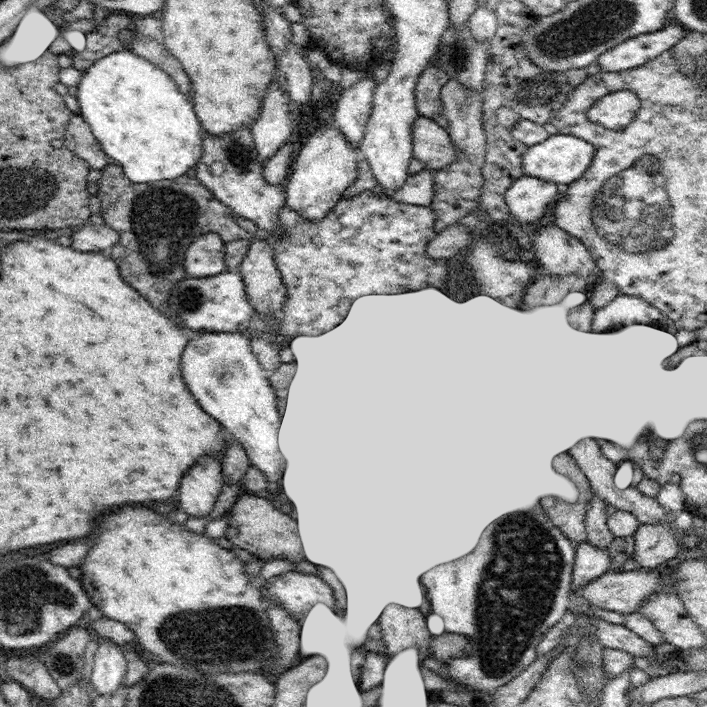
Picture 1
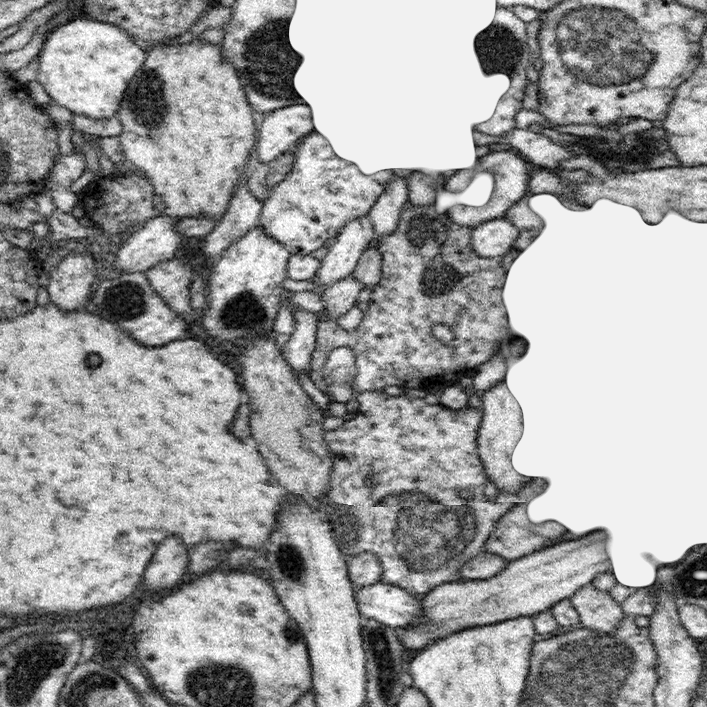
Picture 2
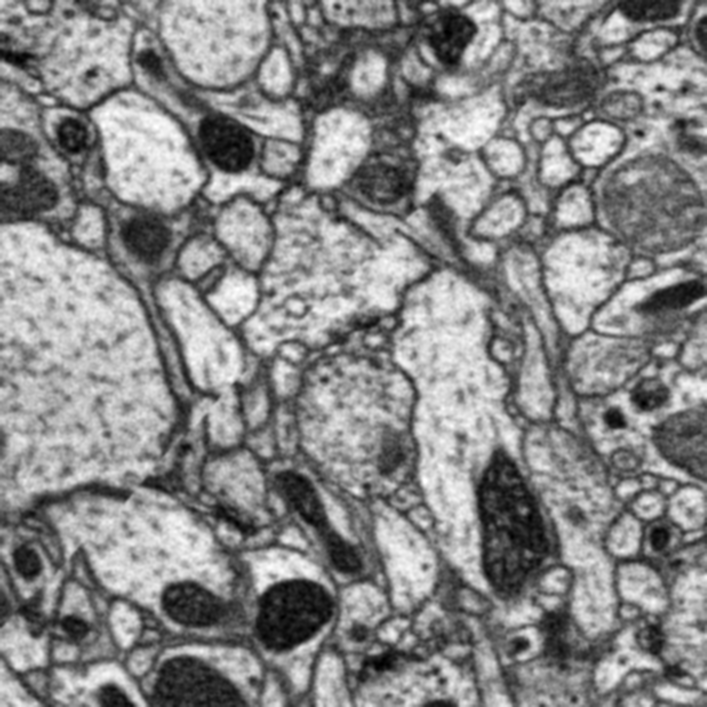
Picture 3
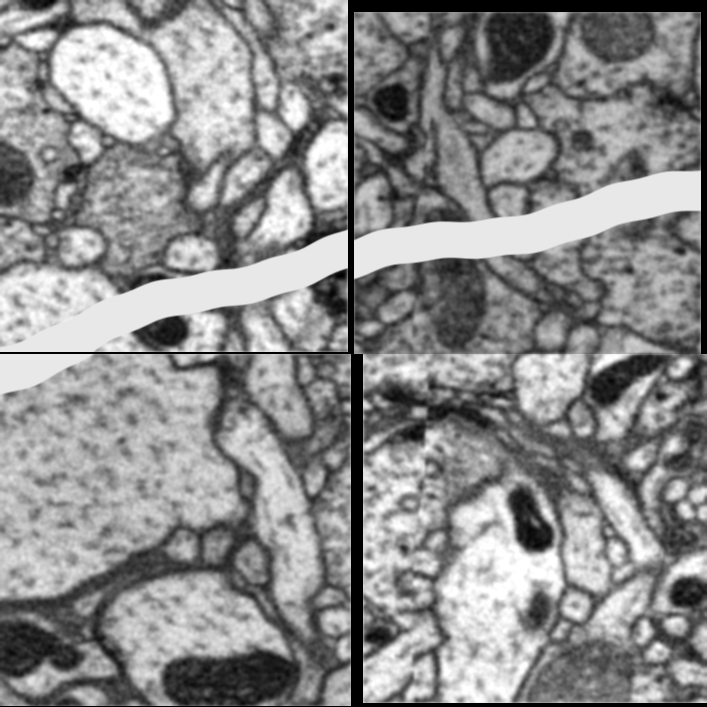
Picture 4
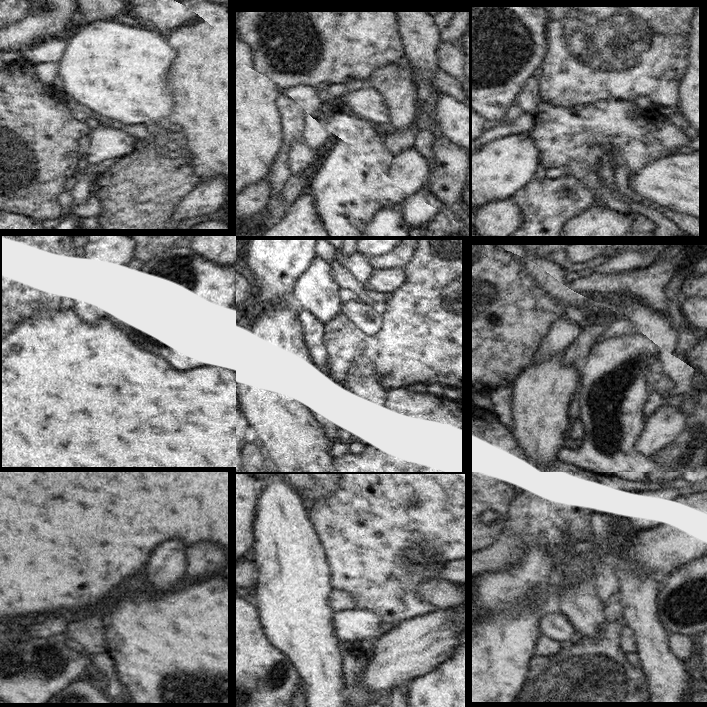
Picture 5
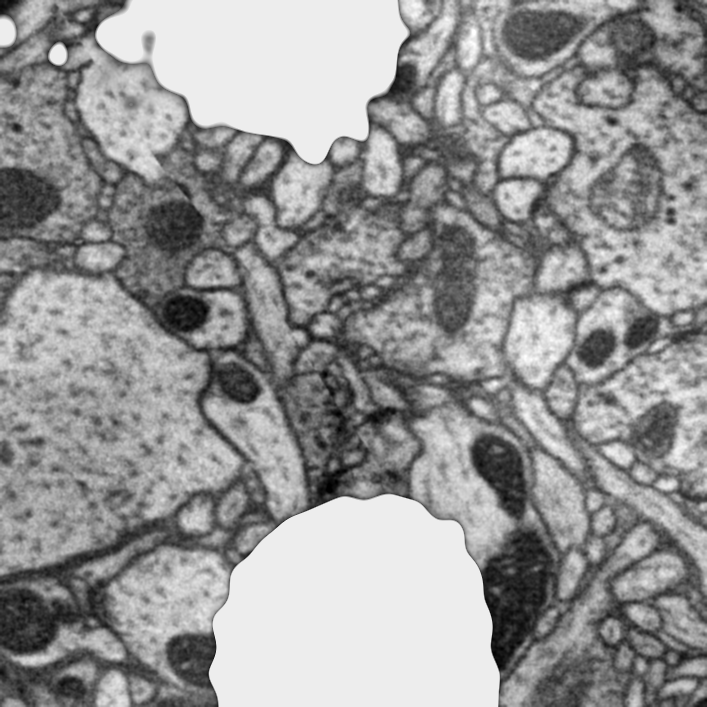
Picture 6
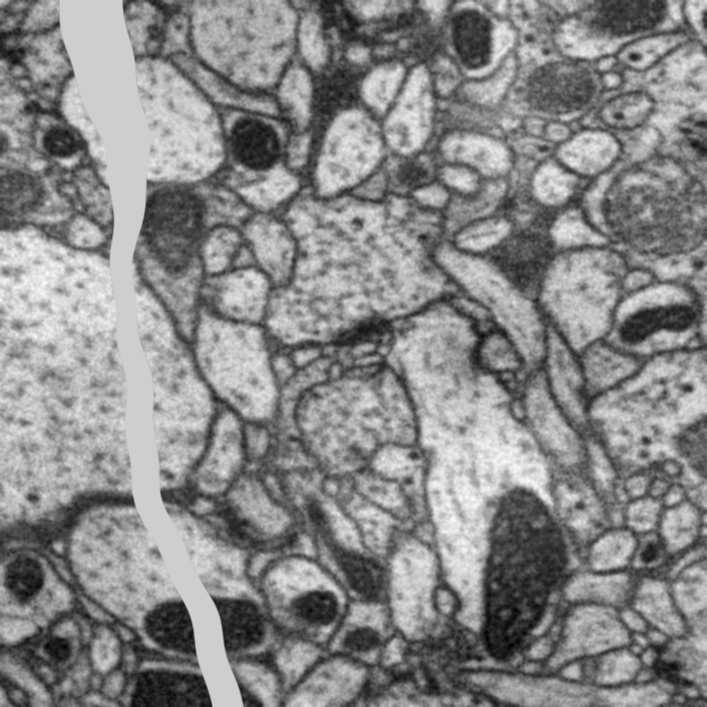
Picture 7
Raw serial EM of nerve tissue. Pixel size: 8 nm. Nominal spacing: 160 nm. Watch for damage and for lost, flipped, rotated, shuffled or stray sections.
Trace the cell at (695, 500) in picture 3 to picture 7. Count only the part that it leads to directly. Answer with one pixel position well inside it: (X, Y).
(680, 525)

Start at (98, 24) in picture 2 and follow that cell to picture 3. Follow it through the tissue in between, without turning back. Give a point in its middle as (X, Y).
(148, 160)

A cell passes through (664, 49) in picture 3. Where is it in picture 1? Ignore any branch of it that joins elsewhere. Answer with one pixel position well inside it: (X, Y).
(635, 52)

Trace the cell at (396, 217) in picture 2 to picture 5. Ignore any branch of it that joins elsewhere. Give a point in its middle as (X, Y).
(409, 172)

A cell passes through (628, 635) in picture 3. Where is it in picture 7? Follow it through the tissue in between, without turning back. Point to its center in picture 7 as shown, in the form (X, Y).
(618, 667)

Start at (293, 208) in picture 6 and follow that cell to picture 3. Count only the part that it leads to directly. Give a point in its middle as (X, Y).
(343, 139)

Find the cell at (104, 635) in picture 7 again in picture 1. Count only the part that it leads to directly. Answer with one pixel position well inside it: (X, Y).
(109, 670)

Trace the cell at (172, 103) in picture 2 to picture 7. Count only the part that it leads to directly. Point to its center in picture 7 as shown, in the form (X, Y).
(240, 21)

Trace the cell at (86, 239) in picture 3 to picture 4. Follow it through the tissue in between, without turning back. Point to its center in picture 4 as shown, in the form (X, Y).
(79, 246)

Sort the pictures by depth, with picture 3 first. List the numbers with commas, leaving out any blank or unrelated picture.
3, 7, 1, 6, 4, 5, 2

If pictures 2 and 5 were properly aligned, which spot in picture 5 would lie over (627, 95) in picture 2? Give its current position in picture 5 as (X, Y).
(625, 84)

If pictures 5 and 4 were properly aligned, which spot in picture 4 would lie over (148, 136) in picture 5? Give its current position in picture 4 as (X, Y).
(129, 140)

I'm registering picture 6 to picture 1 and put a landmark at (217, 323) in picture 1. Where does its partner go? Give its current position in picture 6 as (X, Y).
(224, 334)

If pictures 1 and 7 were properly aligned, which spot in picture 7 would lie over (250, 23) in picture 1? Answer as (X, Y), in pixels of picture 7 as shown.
(267, 20)

